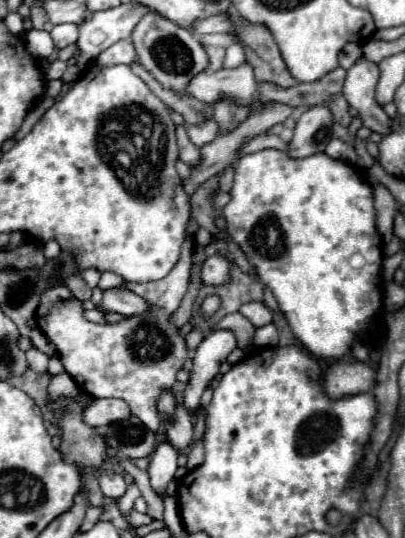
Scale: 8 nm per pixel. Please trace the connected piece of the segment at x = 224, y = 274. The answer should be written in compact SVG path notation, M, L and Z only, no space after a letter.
M217 252L213 256L209 256L205 262L203 262L203 284L211 284L211 286L221 286L221 284L227 284L231 280L231 268L233 268L233 262Z

